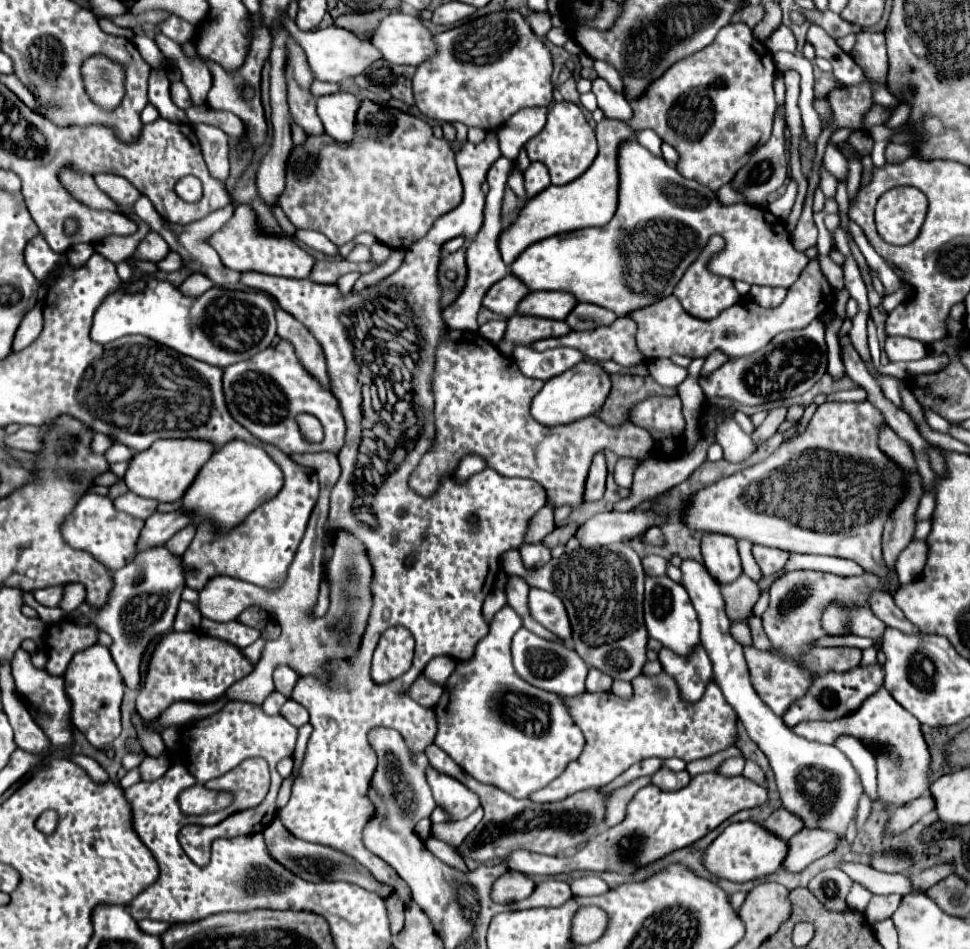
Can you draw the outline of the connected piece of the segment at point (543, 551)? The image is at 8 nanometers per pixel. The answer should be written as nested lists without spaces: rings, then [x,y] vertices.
[[[540,543],[522,545],[520,555],[522,555],[522,563],[526,565],[526,569],[540,569],[542,565],[546,565],[550,561],[550,551],[546,547],[542,547]]]

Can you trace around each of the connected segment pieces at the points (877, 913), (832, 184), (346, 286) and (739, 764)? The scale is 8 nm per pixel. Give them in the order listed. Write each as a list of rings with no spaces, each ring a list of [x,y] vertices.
[[[900,895],[874,897],[874,899],[870,901],[870,905],[868,905],[868,919],[870,919],[870,923],[890,917],[890,915],[896,911],[896,907],[900,905],[900,899],[902,899]]]
[[[824,164],[820,168],[820,187],[826,198],[835,197],[837,189],[837,181],[833,176],[826,170]]]
[[[346,273],[346,275],[342,275],[342,277],[338,279],[336,287],[340,289],[340,293],[342,293],[342,295],[346,295],[346,293],[350,293],[352,285],[356,283],[356,279],[358,279],[358,273]]]
[[[730,757],[718,767],[718,773],[724,777],[734,777],[734,775],[742,775],[742,769],[744,769],[744,759],[742,757]]]

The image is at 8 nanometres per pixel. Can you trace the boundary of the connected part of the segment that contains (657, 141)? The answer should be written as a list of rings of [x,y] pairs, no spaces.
[[[650,129],[636,131],[634,139],[636,139],[640,145],[644,145],[646,149],[650,149],[650,153],[660,155],[660,145],[662,145],[662,139],[660,139],[660,137],[658,137],[654,131],[650,131]]]

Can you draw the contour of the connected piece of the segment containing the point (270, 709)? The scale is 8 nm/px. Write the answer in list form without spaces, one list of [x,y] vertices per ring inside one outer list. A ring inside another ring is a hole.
[[[272,691],[272,693],[264,699],[262,709],[264,709],[268,715],[276,715],[276,713],[280,711],[280,707],[284,705],[284,701],[286,701],[286,697],[284,697],[280,691]]]

